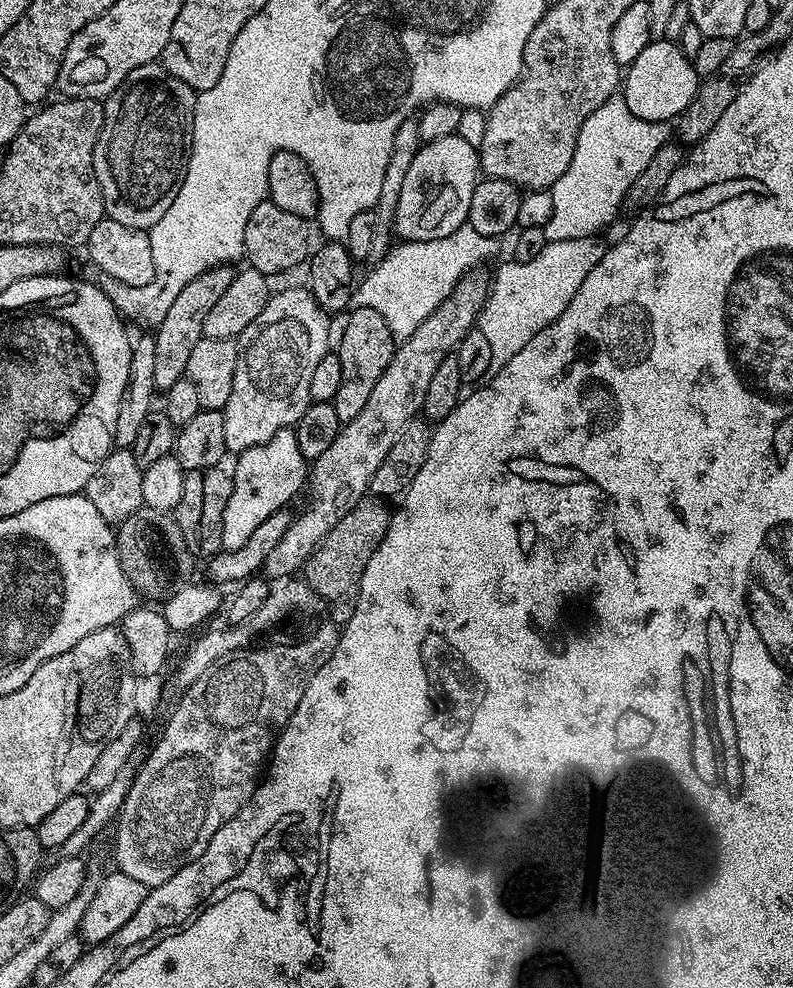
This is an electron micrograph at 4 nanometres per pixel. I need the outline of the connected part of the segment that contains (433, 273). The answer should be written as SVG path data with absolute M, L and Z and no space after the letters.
M464 223L454 234L433 240L406 240L397 243L383 260L373 263L368 277L352 293L352 304L358 308L378 310L390 326L393 340L403 342L450 298L454 286L467 272L481 267L496 252L497 237L478 234Z

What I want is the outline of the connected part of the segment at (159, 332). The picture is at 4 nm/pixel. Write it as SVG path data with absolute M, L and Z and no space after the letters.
M218 264L194 278L194 282L186 282L182 291L173 300L167 301L164 317L160 325L154 329L154 382L157 389L166 390L174 386L174 382L185 379L190 362L190 353L194 346L204 339L202 322L206 322L206 313L212 309L214 302L222 298L223 292L234 282L237 269L232 264Z

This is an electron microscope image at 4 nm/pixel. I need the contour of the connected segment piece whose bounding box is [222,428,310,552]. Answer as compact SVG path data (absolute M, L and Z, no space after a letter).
M283 428L260 446L250 446L250 450L235 457L236 469L231 469L232 489L230 502L226 502L226 514L222 514L222 549L229 552L246 546L246 541L270 514L288 508L296 495L301 495L310 471L309 461L302 458L298 450L298 438L292 428Z

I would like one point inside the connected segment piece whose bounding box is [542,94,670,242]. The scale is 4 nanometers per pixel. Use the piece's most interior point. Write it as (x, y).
(614, 146)

